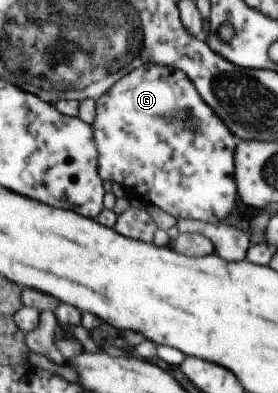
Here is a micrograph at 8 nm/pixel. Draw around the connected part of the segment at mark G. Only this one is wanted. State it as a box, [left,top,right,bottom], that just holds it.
[91,64,237,224]

